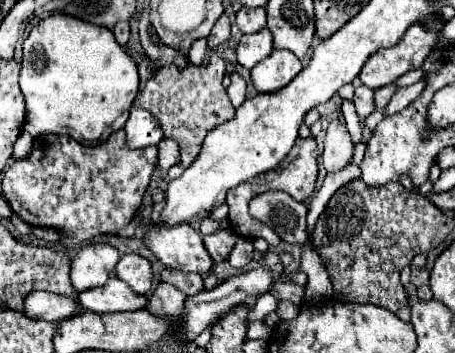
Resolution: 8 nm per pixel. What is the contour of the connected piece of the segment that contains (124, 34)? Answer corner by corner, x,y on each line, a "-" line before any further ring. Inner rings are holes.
119,21
113,28
113,33
117,43
123,48
126,49
127,43
131,36
131,29
129,22

